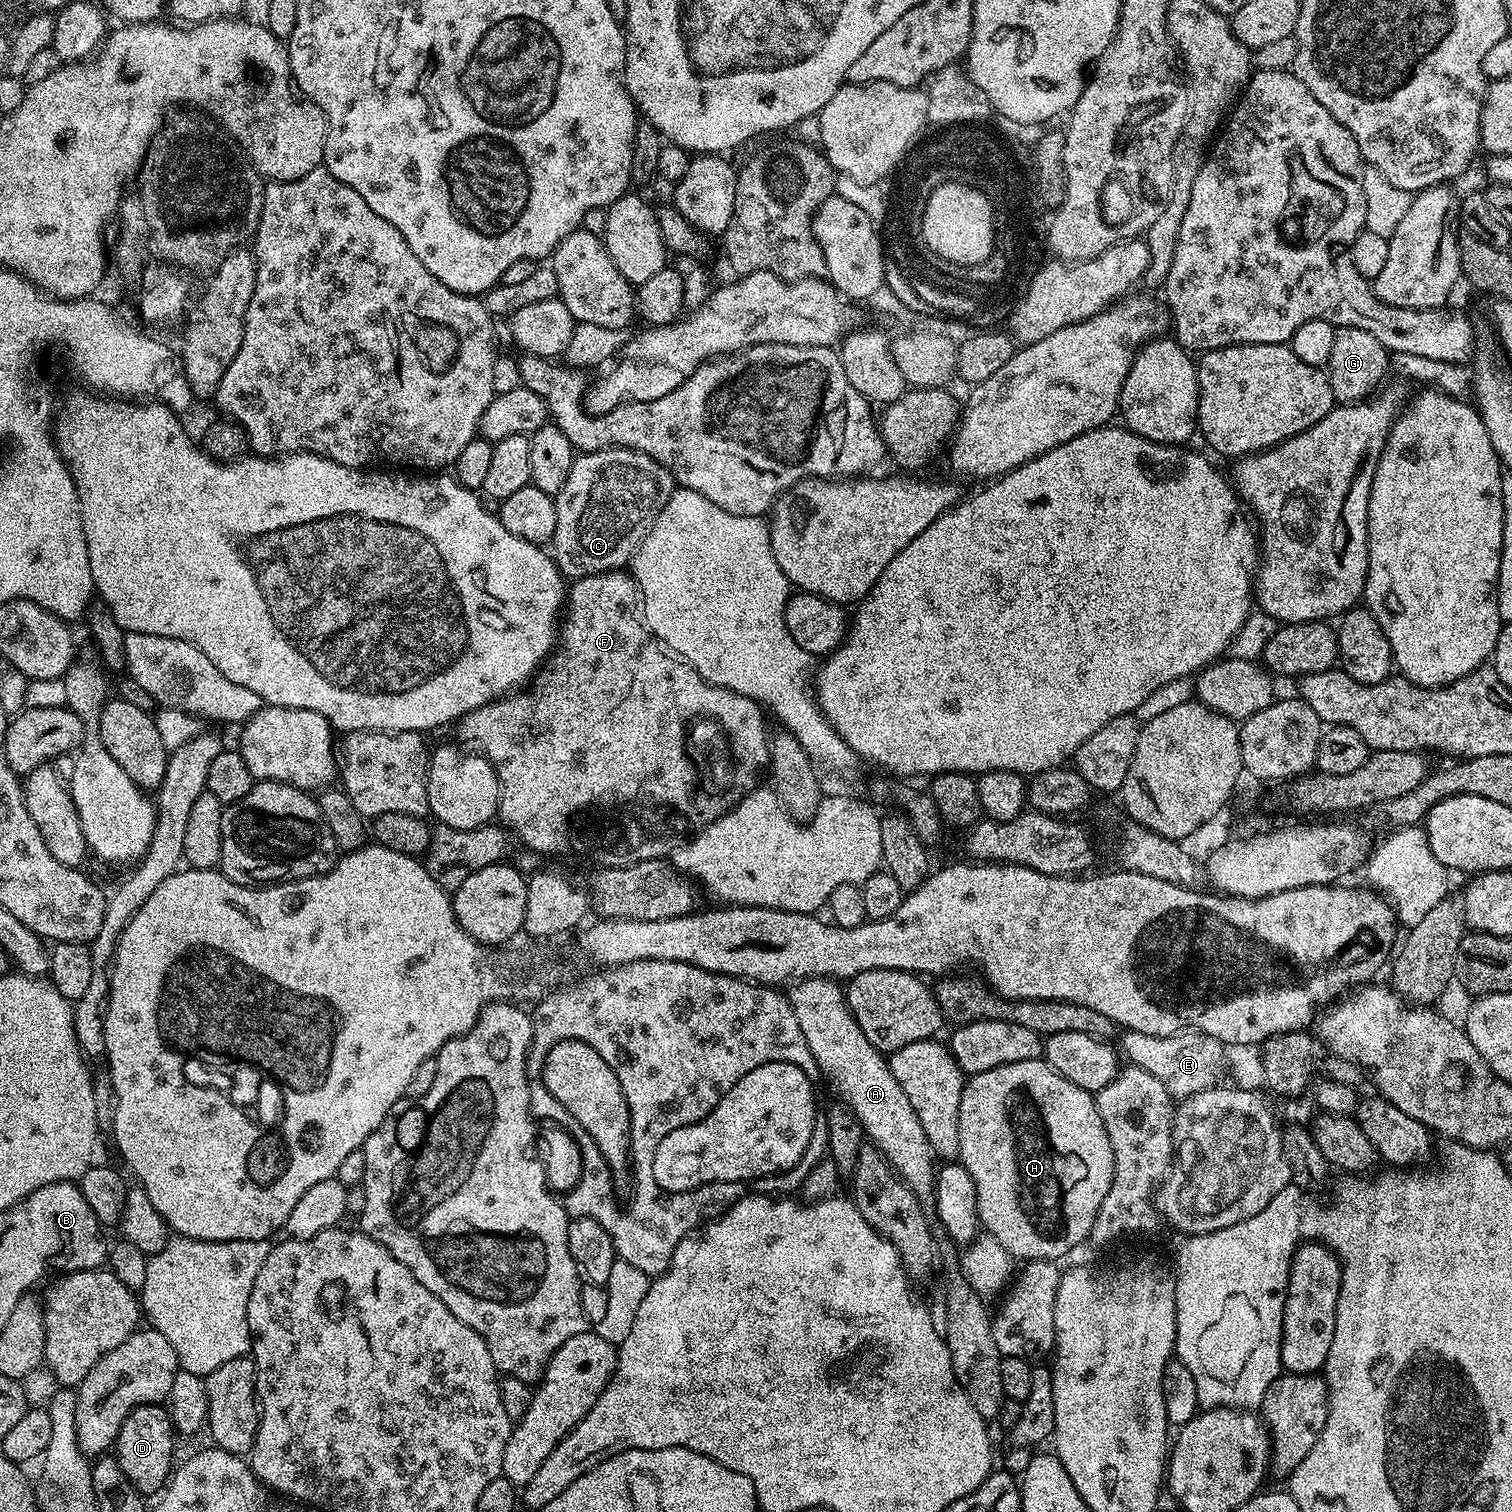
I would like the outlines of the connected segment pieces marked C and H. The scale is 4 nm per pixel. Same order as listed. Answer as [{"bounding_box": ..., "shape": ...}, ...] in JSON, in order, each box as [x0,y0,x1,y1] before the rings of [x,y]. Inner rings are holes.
[{"bounding_box":[550,446,673,578],"shape":[[[613,446],[577,455],[570,466],[570,474],[566,474],[566,482],[562,482],[562,490],[558,490],[554,497],[556,513],[550,555],[559,566],[561,576],[579,578],[623,569],[638,550],[642,538],[646,538],[654,526],[662,506],[666,506],[673,491],[672,472],[644,452]]]},{"bounding_box":[958,1059,1114,1262],"shape":[[[1043,1059],[1010,1062],[994,1070],[969,1075],[964,1081],[962,1098],[958,1106],[958,1146],[959,1163],[963,1164],[974,1182],[976,1205],[983,1231],[996,1239],[1012,1258],[1020,1262],[1033,1260],[1056,1262],[1060,1260],[1059,1256],[1074,1251],[1083,1240],[1087,1241],[1091,1237],[1092,1227],[1098,1218],[1098,1210],[1102,1206],[1102,1198],[1106,1198],[1114,1178],[1114,1150],[1110,1146],[1106,1126],[1102,1126],[1102,1118],[1098,1114],[1096,1097],[1093,1093],[1082,1090],[1082,1086],[1074,1086],[1074,1082],[1062,1078],[1062,1074],[1055,1072]]]}]

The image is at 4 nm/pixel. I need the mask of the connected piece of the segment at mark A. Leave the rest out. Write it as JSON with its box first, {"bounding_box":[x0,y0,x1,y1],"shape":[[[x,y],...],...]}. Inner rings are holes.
{"bounding_box":[786,976,938,1205],"shape":[[[810,976],[793,983],[786,995],[794,1010],[796,1026],[802,1030],[804,1044],[810,1046],[815,1067],[820,1067],[840,1087],[847,1108],[864,1127],[865,1137],[892,1163],[907,1188],[921,1204],[931,1205],[938,1170],[932,1166],[934,1153],[926,1138],[926,1130],[922,1130],[922,1122],[918,1122],[910,1098],[906,1098],[906,1090],[902,1090],[894,1074],[890,1074],[885,1053],[870,1046],[866,1034],[862,1034],[854,1014],[848,1009],[845,989],[831,978]]]}

